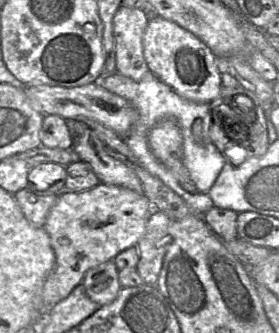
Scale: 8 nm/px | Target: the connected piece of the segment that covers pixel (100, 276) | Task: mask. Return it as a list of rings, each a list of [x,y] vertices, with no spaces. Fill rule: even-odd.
[[[113,260],[89,269],[81,282],[88,297],[100,307],[113,302],[122,288]]]

